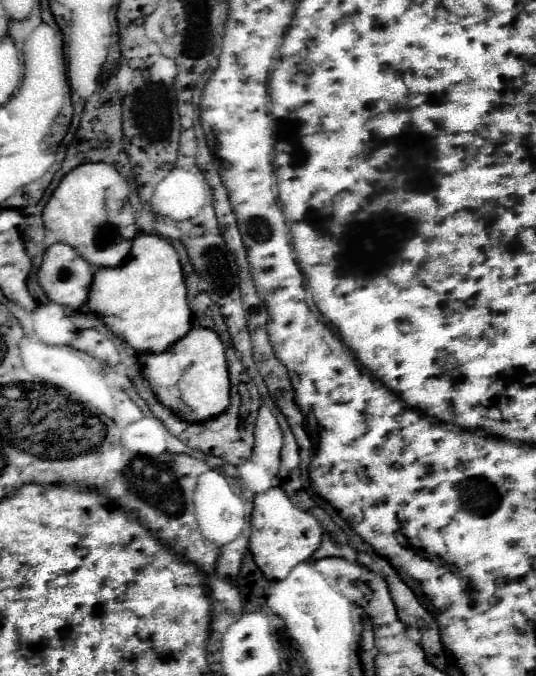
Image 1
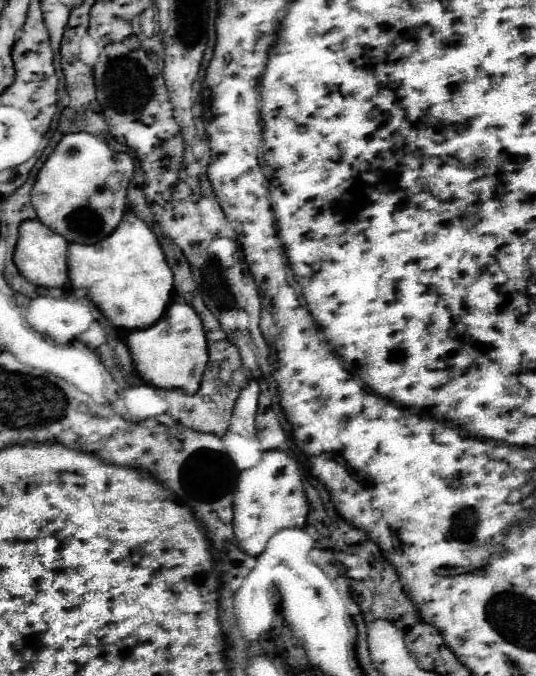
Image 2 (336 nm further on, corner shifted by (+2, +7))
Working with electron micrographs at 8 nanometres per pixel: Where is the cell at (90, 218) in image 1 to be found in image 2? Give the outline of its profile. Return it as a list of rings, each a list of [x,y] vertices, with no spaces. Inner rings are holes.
[[[66,134],[38,172],[32,188],[32,206],[38,220],[62,234],[68,242],[96,244],[108,238],[124,218],[126,188],[132,176],[132,156],[112,152],[108,144],[94,134]]]

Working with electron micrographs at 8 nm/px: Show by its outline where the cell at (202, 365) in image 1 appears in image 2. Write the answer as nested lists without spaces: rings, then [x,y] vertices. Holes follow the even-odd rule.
[[[172,302],[166,314],[146,330],[134,330],[126,338],[130,356],[140,378],[156,388],[182,390],[186,394],[196,394],[202,382],[202,374],[208,364],[208,342],[202,322],[192,306]]]

